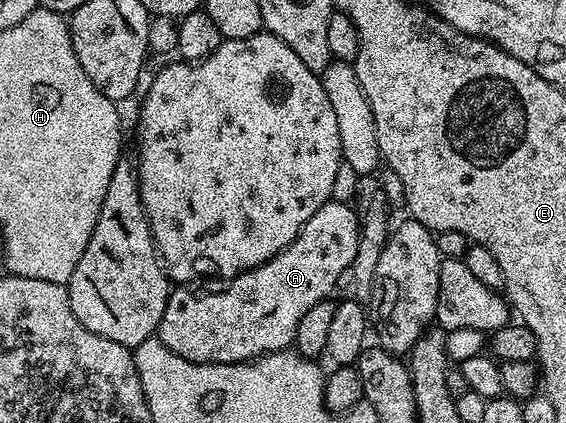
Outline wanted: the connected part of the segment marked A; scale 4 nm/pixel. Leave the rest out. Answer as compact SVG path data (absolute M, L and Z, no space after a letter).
M328 202L305 222L299 231L299 237L285 250L281 250L267 264L260 268L250 268L230 281L227 292L203 292L198 296L190 287L179 286L167 299L165 314L157 338L173 354L185 358L191 364L241 364L258 360L270 352L281 352L290 349L295 343L297 326L305 313L317 302L328 299L337 288L337 278L341 270L352 267L359 249L359 219L355 216L354 207L347 202Z

